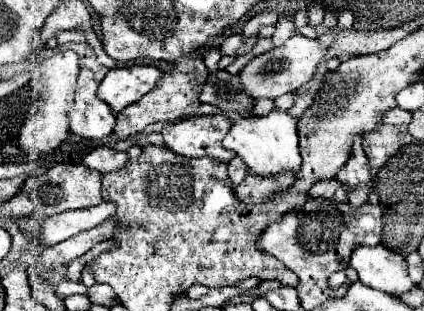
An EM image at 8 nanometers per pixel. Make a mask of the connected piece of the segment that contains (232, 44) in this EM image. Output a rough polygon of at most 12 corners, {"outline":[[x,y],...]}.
{"outline":[[241,32],[223,42],[223,54],[231,56],[241,46]]}

